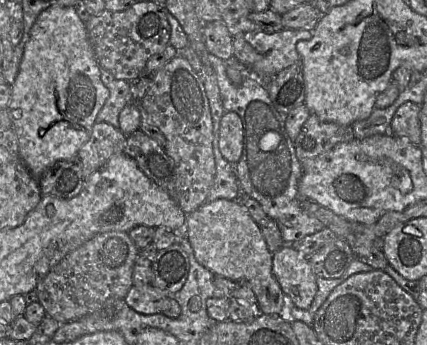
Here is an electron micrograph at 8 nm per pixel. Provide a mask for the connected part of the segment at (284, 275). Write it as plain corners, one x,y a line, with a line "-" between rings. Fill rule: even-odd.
285,244
273,253
272,271
285,295
301,308
308,309
317,293
317,276
308,258
292,245

